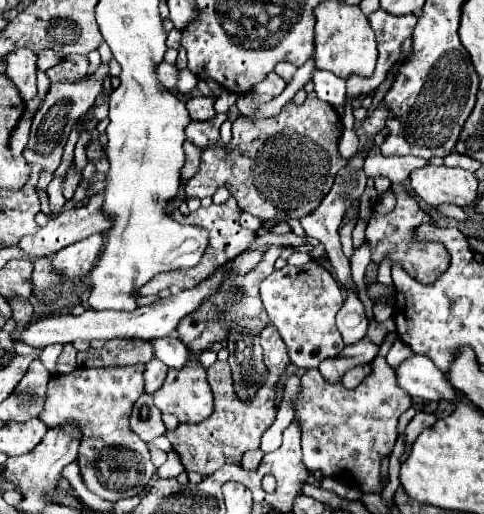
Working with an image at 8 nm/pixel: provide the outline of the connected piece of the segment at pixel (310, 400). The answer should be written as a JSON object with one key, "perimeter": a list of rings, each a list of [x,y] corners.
{"perimeter":[[[376,356],[370,362],[370,368],[372,368],[372,372],[354,390],[342,388],[341,382],[334,385],[326,383],[316,368],[306,370],[306,374],[302,376],[302,392],[300,392],[294,408],[296,408],[300,426],[302,426],[302,454],[304,454],[302,462],[304,462],[304,466],[310,472],[320,470],[322,476],[328,476],[328,478],[350,480],[364,494],[370,494],[370,492],[380,494],[384,488],[384,480],[380,474],[382,460],[388,458],[388,454],[392,452],[392,448],[396,444],[398,418],[402,412],[406,412],[412,406],[412,398],[398,388],[394,370],[388,366],[386,358]]]}

